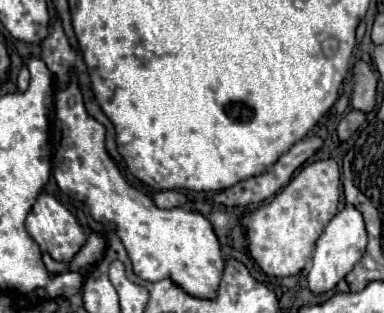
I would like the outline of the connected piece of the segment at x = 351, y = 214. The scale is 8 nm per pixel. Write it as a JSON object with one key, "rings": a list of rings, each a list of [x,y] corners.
{"rings":[[[346,206],[342,212],[338,212],[330,220],[330,224],[324,228],[324,232],[320,234],[320,238],[316,242],[312,266],[306,276],[310,292],[320,296],[320,294],[326,294],[328,290],[332,290],[362,258],[366,242],[368,242],[368,236],[366,236],[366,228],[364,228],[364,218],[360,216],[360,212],[354,206]]]}

